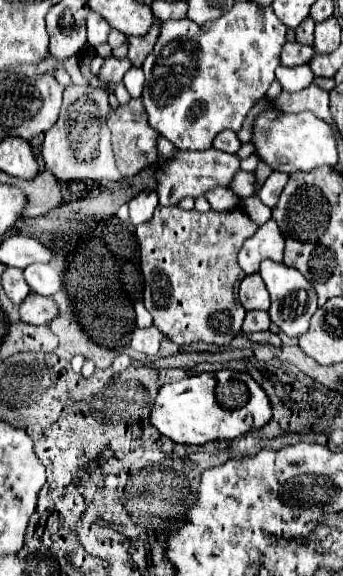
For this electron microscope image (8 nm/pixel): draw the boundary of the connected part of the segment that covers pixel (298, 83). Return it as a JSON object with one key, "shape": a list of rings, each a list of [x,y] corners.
{"shape":[[[301,64],[301,66],[279,66],[277,68],[277,80],[281,82],[281,88],[289,90],[289,92],[297,92],[297,90],[305,90],[313,80],[313,72],[309,64]]]}

